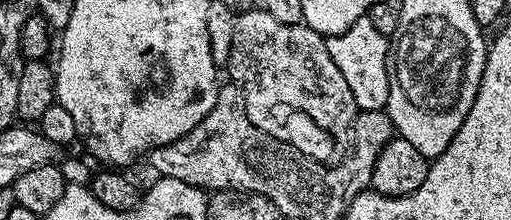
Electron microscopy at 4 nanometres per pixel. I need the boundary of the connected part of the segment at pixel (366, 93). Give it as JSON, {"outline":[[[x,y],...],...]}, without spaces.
{"outline":[[[366,16],[355,20],[347,32],[328,35],[325,43],[327,52],[331,52],[331,60],[335,60],[335,68],[343,72],[343,80],[347,80],[351,96],[355,96],[358,111],[385,110],[391,73],[391,42],[386,34],[379,32],[379,28],[375,28]]]}

